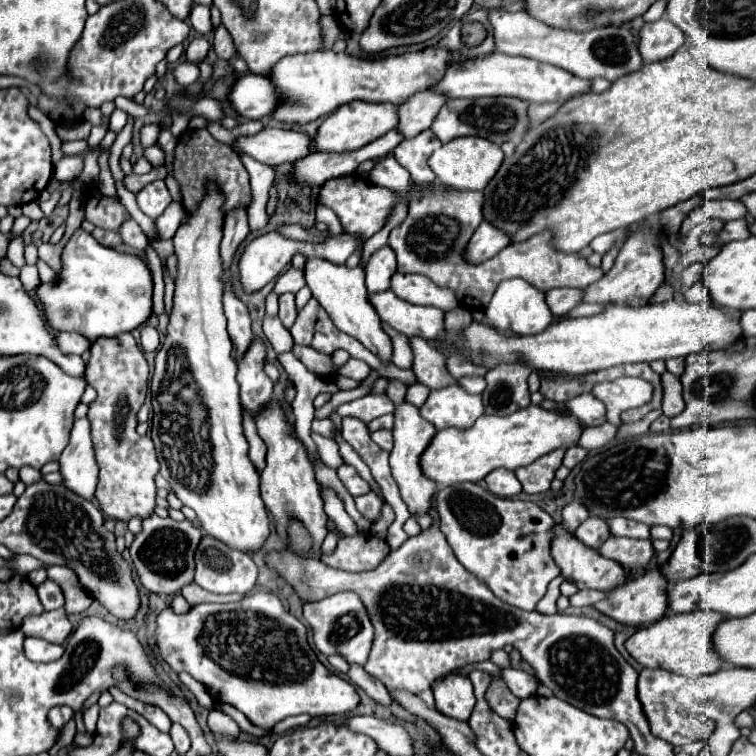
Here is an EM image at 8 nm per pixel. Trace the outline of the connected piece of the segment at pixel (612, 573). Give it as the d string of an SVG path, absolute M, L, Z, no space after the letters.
M557 523L553 527L553 539L551 539L551 555L553 561L557 563L557 567L561 569L561 575L571 581L573 585L577 585L579 589L597 589L597 591L611 591L615 589L619 583L625 581L625 569L611 561L611 559L603 559L595 549L585 547L573 533L569 533L561 523Z

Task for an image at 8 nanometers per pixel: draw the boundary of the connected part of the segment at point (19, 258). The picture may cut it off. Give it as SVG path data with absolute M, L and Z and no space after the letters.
M15 237L9 245L9 251L7 251L7 259L15 265L15 267L23 267L25 265L25 259L23 259L23 237Z

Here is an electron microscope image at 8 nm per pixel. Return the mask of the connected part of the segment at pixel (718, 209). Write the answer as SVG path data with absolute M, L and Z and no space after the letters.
M717 199L717 201L703 201L703 213L705 217L715 217L721 221L733 221L741 219L747 215L747 209L741 201L731 201L731 199Z

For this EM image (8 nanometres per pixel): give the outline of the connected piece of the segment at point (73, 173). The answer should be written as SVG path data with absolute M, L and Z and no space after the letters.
M63 157L59 163L55 163L53 177L59 181L75 181L81 175L83 159L81 157Z

